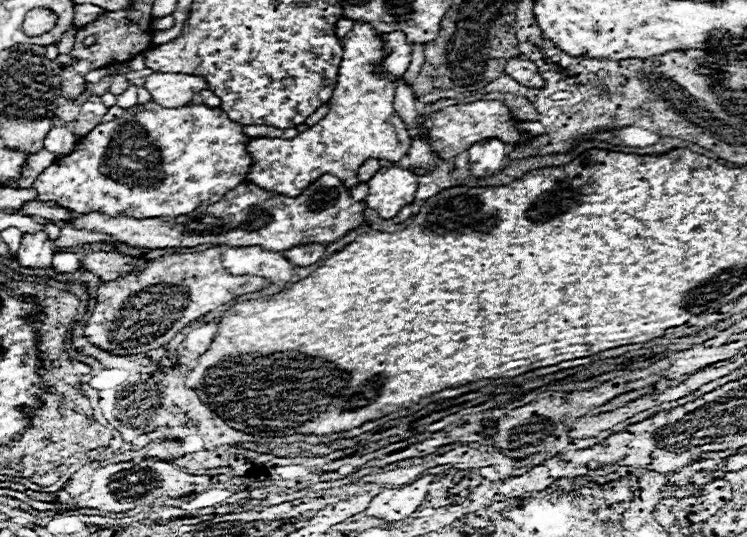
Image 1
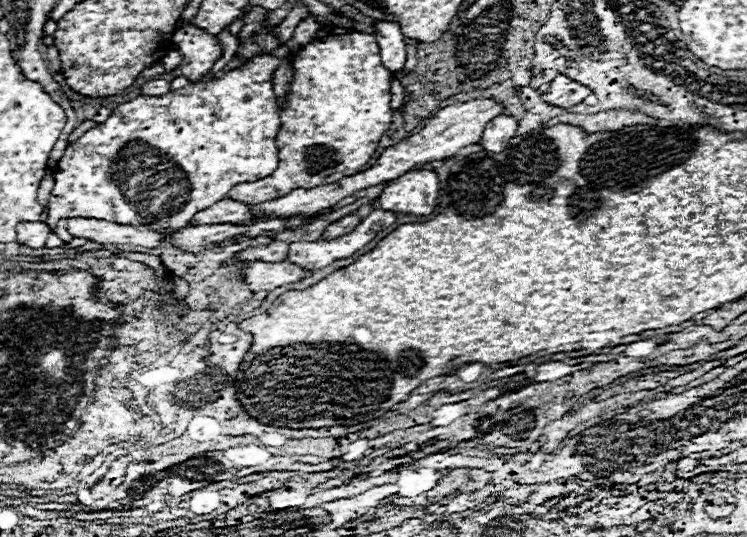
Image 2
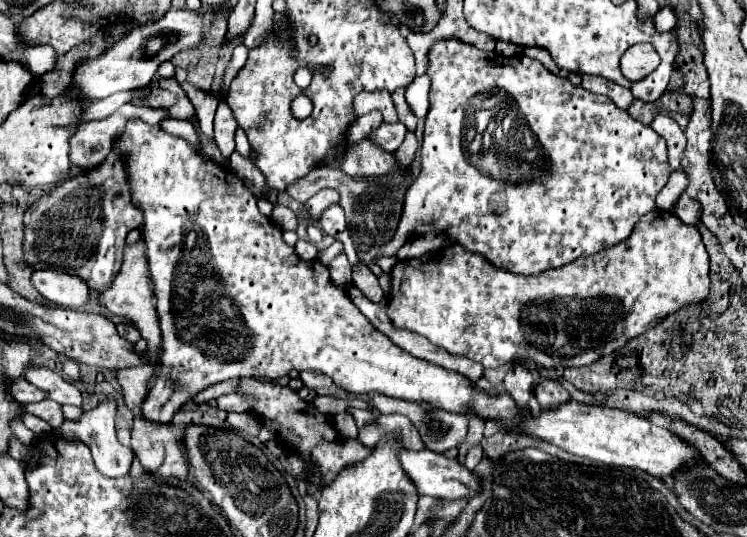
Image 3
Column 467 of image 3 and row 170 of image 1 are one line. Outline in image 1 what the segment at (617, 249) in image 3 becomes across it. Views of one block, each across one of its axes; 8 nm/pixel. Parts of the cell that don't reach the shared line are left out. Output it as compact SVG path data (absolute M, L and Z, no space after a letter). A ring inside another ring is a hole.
M356 22L354 28L342 38L342 48L344 58L328 102L330 112L316 126L290 140L252 138L246 150L254 156L254 164L250 166L246 182L296 198L324 174L334 174L346 188L352 188L356 186L356 170L368 158L400 162L408 154L412 136L392 106L394 82L374 74L374 66L382 60L382 42L378 32L368 24Z

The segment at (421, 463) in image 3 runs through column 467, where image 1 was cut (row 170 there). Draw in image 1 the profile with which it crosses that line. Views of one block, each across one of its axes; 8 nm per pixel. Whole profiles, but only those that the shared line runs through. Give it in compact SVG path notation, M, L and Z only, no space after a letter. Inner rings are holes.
M486 138L468 148L468 170L476 178L496 174L506 160L506 144L498 138Z

